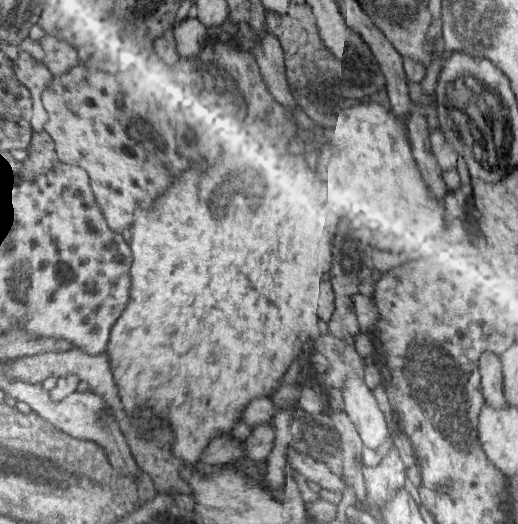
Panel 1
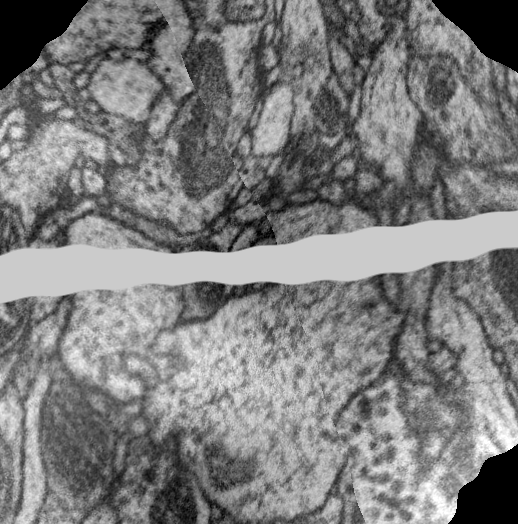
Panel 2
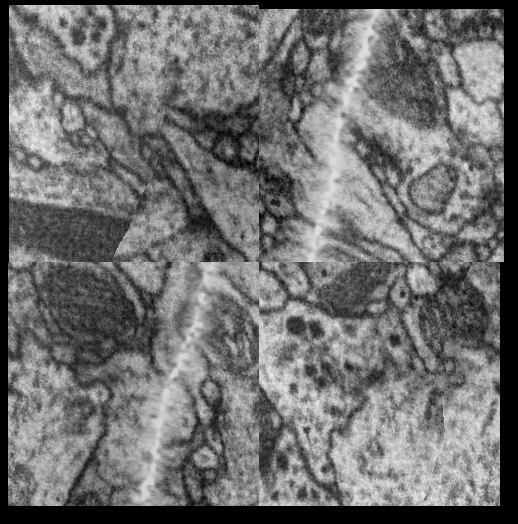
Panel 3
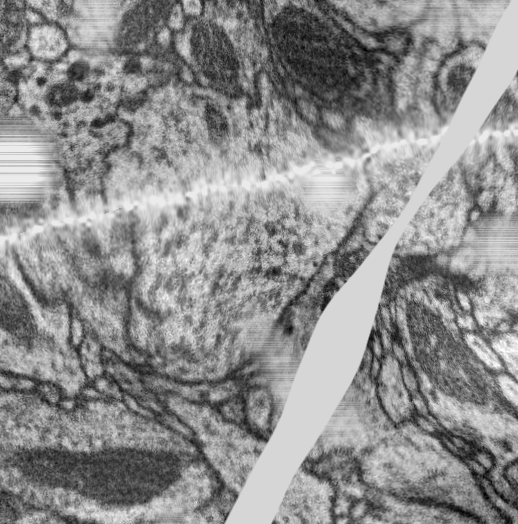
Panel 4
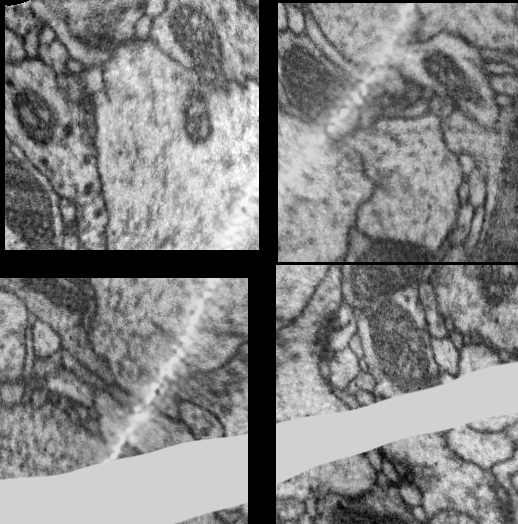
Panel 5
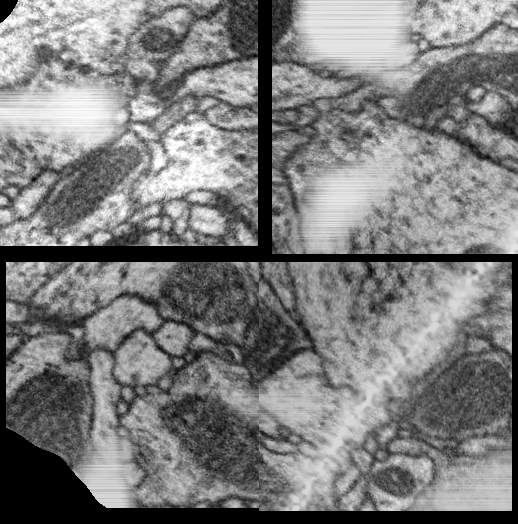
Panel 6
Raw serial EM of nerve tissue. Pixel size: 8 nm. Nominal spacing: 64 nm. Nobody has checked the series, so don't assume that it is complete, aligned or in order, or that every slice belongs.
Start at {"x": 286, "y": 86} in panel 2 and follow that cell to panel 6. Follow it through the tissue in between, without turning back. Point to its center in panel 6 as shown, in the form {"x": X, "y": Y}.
{"x": 203, "y": 220}

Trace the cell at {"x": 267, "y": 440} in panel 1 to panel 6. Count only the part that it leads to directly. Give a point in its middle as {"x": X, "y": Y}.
{"x": 225, "y": 116}

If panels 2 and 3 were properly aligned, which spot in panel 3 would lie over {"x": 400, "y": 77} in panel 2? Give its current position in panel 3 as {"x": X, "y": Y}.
{"x": 252, "y": 253}

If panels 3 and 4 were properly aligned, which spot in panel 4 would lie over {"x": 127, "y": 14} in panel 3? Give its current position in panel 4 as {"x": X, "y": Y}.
{"x": 146, "y": 240}

